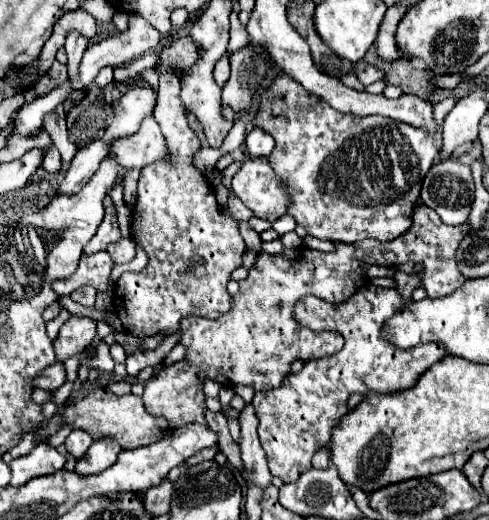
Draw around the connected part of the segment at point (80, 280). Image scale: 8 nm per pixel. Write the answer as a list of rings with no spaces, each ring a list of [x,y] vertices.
[[[96,252],[92,256],[82,256],[80,258],[80,266],[78,270],[64,280],[54,280],[52,282],[52,290],[56,294],[70,294],[72,290],[90,284],[96,290],[102,292],[112,292],[112,288],[108,286],[108,278],[112,272],[112,258],[108,256],[108,252]]]

